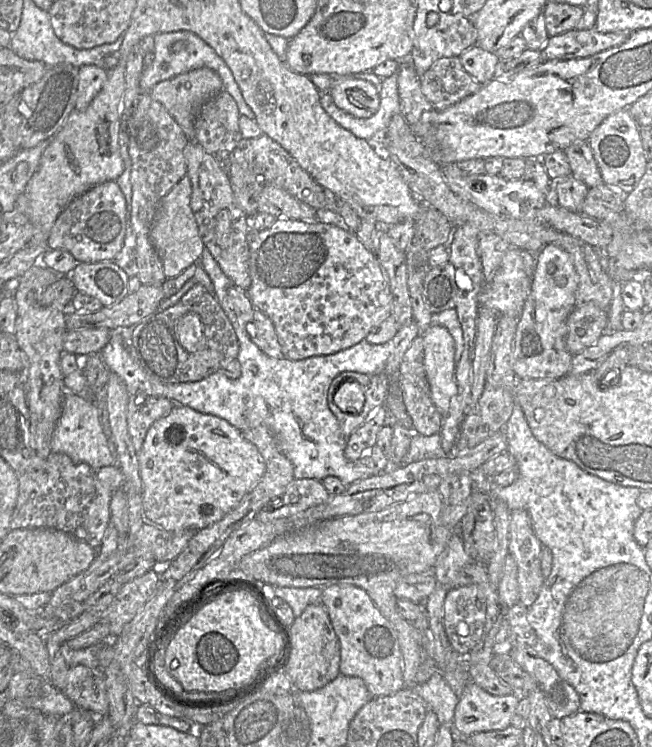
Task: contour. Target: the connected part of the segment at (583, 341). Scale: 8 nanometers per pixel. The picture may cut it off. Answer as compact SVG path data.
M592 302L576 305L569 314L566 346L574 356L597 342L607 326L607 312Z

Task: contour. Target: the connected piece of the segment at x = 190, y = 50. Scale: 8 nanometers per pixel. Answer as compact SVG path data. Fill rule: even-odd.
M176 31L168 33L158 33L153 36L154 39L154 59L149 67L145 67L142 71L139 87L142 91L151 90L157 83L169 80L177 75L187 73L191 70L207 67L215 71L221 78L223 90L229 93L235 100L239 113L245 115L250 120L255 119L253 111L245 103L239 86L235 82L231 70L222 60L220 56L200 37L191 31ZM177 41L185 41L186 47L179 51L173 52L172 45Z

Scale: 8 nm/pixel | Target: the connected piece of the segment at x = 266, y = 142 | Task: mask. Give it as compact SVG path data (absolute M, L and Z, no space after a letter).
M265 134L250 139L241 138L232 152L220 157L226 163L236 203L248 217L258 212L258 197L266 187L282 189L318 212L327 208L327 191L280 144Z

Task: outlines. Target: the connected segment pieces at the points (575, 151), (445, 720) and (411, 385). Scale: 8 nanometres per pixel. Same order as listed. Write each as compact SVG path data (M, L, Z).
M576 141L564 150L571 175L588 188L601 185L602 177L587 141Z
M440 671L434 673L428 681L410 686L424 700L428 709L436 713L440 725L451 726L459 697L446 683Z
M418 335L406 350L399 367L398 381L404 405L413 422L413 431L423 436L438 433L443 415L430 396L422 335Z

